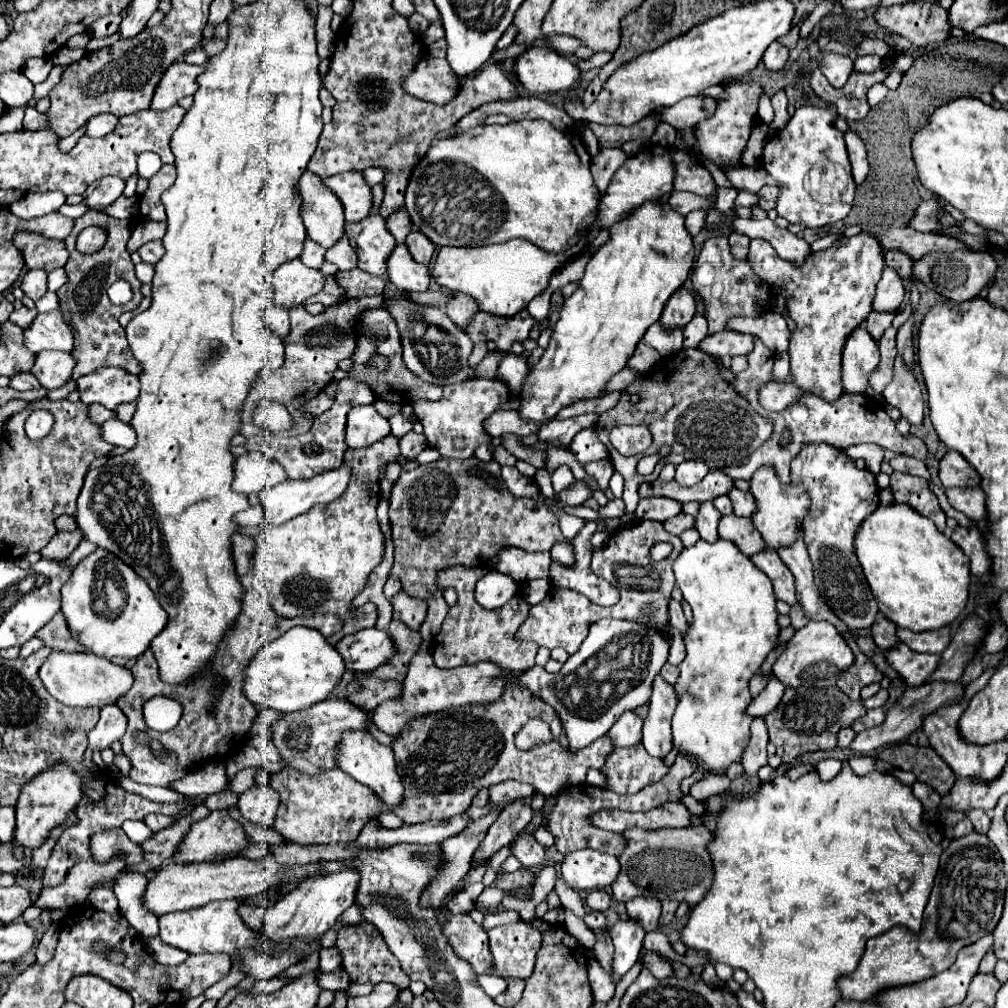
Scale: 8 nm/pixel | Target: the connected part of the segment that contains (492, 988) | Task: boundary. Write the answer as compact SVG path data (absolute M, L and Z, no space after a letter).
M480 975L478 981L480 981L480 987L484 987L490 997L496 997L496 995L500 995L500 993L506 993L506 989L508 989L508 983L506 983L504 979L500 979L500 977Z

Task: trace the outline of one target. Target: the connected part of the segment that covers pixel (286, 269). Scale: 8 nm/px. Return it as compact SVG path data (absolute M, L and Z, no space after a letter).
M298 257L282 263L272 275L272 303L284 307L302 305L310 295L324 287L326 275L320 269L306 267Z

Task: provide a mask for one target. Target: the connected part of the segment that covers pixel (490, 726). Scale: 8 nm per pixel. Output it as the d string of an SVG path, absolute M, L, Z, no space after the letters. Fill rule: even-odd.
M508 687L504 691L504 697L496 701L496 705L446 709L416 719L412 721L410 729L400 733L392 745L406 789L404 805L396 811L396 815L402 817L406 825L448 819L456 813L464 813L470 807L472 797L480 789L492 787L508 779L530 783L536 787L536 791L548 797L566 783L584 783L586 769L600 769L608 753L612 753L608 737L596 739L584 751L566 753L558 741L560 733L562 723L558 713L548 703L532 697L526 689L520 687ZM530 719L546 721L554 739L536 745L534 749L520 751L514 745L514 737Z

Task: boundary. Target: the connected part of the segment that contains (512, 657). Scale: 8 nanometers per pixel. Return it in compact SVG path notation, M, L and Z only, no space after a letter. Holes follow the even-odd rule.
M454 565L454 567L442 569L436 573L438 587L440 589L454 587L458 599L444 620L440 637L436 637L434 663L441 669L451 669L464 665L464 663L476 663L476 661L494 661L506 669L532 667L539 646L534 641L518 641L516 639L520 625L528 617L530 605L519 593L500 609L484 609L482 605L476 605L474 585L482 577L482 573L484 571L478 567L464 567L464 565ZM502 613L504 613L504 617L502 617Z

